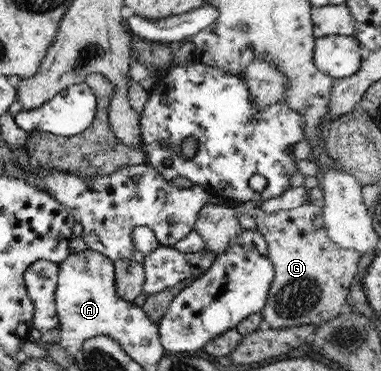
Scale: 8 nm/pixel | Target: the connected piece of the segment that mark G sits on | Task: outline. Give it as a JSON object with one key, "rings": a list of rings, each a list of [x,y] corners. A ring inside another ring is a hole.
{"rings":[[[307,203],[301,207],[277,211],[273,215],[259,211],[257,208],[253,215],[257,231],[267,242],[268,258],[274,266],[274,279],[271,283],[267,303],[260,311],[263,319],[271,325],[271,328],[290,328],[309,323],[318,325],[343,313],[347,306],[349,287],[357,275],[357,264],[361,255],[358,251],[339,247],[329,238],[325,220],[323,220],[322,205]]]}

